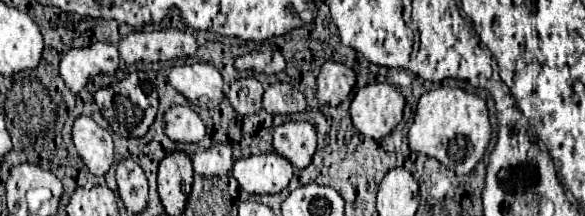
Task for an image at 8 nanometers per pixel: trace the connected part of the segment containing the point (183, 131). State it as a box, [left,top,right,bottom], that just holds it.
[164,106,206,144]

